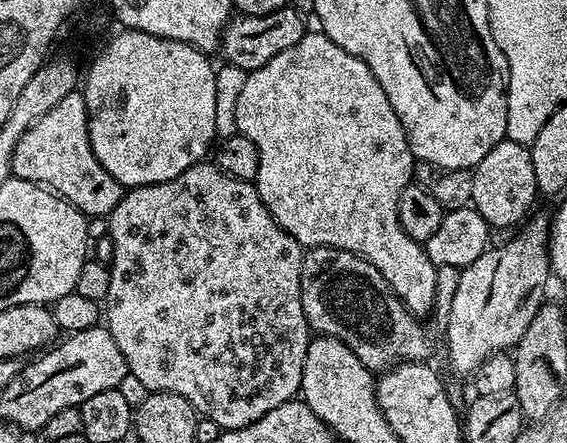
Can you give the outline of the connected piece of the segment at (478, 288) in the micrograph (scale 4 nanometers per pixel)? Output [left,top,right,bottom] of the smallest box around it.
[445,214,551,373]

